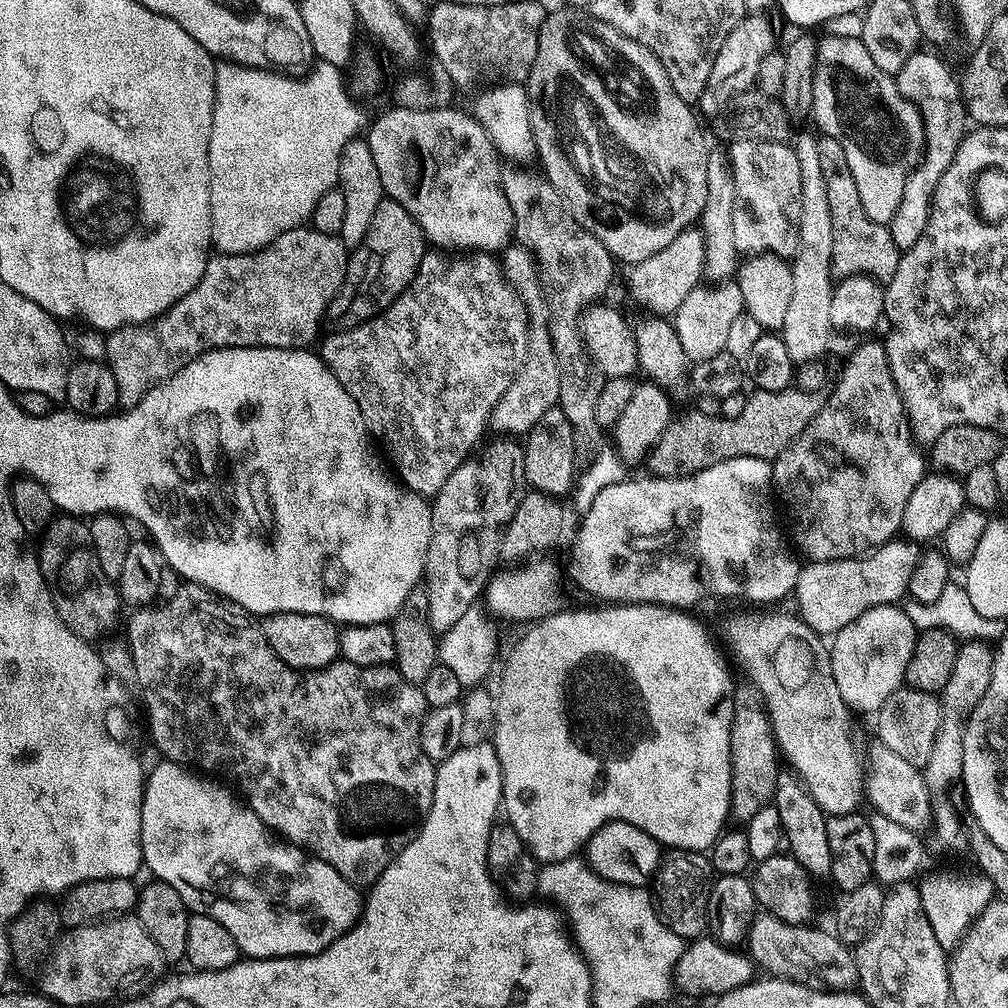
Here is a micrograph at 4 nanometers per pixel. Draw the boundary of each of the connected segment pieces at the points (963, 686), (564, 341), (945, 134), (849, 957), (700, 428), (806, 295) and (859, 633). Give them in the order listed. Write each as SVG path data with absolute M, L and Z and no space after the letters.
M966 640L957 647L954 658L954 670L950 674L950 682L938 693L942 718L938 726L938 738L934 740L934 750L930 750L930 758L923 766L924 781L928 792L932 795L932 820L934 833L948 848L961 847L964 844L964 830L961 820L956 818L956 812L950 808L944 798L944 788L959 781L962 777L962 742L964 741L964 725L968 715L978 706L978 702L986 694L986 686L992 673L991 643L982 640Z
M501 167L500 185L506 194L506 202L510 202L510 210L514 214L512 227L515 239L534 253L540 269L544 297L550 310L548 329L552 334L554 354L558 358L558 366L560 367L559 408L565 412L570 420L570 425L573 426L574 446L577 453L592 454L602 444L600 441L602 430L594 418L594 402L598 402L598 393L601 392L606 377L588 354L588 347L584 344L582 317L589 308L605 299L604 295L607 294L608 287L612 284L612 275L615 274L616 268L618 269L618 264L608 253L606 246L602 246L602 242L598 242L595 234L572 217L572 209L565 204L563 196L548 181L548 177L539 171L536 172L531 172L528 168Z
M918 50L910 58L906 58L906 66L894 74L898 90L907 100L916 101L916 109L924 119L924 159L906 180L906 187L902 190L902 202L894 218L887 224L894 242L899 248L906 249L914 246L918 238L928 225L932 213L932 199L938 186L942 182L942 174L946 174L946 166L954 162L960 149L960 143L970 128L968 112L964 109L964 93L960 91L960 80L944 65L944 60L935 51L924 52Z
M761 911L759 914L753 915L746 933L746 944L748 942L748 948L746 947L747 955L752 957L752 963L755 965L757 969L765 968L767 975L772 978L779 978L781 980L794 980L798 984L806 984L811 985L813 981L819 982L825 989L828 990L848 990L853 987L857 983L856 978L856 957L850 951L849 945L841 943L839 939L831 932L823 932L820 928L812 928L813 926L809 926L808 924L791 924L790 922L782 922L782 918L774 918L768 912Z
M789 390L787 392L762 392L753 391L748 396L746 406L742 406L742 414L738 418L725 416L707 416L695 410L673 415L672 421L662 430L658 442L650 449L646 457L646 464L653 477L662 480L677 480L680 476L694 476L714 466L718 462L726 462L730 458L762 458L769 462L776 459L782 450L786 450L810 426L810 422L818 414L818 410L825 402L825 397L819 392L801 392Z
M797 135L794 147L798 154L798 170L802 170L802 214L800 215L800 245L790 263L794 274L794 294L786 318L778 329L784 337L786 351L793 365L819 360L834 336L830 322L830 300L834 287L834 222L830 214L830 198L826 195L826 174L822 170L819 139L814 135Z
M883 604L866 610L850 626L842 626L831 637L832 683L838 686L838 694L848 703L853 713L868 712L875 714L904 684L906 666L910 654L914 654L918 629L912 625L903 607Z

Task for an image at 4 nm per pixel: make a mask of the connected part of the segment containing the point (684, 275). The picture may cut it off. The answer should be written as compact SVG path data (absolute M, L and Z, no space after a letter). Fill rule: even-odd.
M699 227L684 228L670 246L658 250L658 254L650 254L646 262L635 265L631 269L632 284L636 292L649 304L651 311L657 316L671 317L686 302L686 294L694 290L701 283L700 276L705 275L704 259L706 246L704 233Z

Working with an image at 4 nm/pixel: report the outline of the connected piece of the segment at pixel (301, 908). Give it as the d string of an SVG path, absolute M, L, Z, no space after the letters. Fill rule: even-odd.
M173 760L159 763L151 765L144 782L140 835L144 864L155 879L174 886L193 913L222 922L245 957L313 956L355 924L362 911L361 889L346 882L334 866L277 836L231 787Z

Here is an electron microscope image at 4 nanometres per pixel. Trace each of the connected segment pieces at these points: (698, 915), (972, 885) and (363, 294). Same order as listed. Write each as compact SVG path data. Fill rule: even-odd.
M669 848L660 857L660 865L650 881L652 908L656 917L674 934L696 938L705 931L708 922L708 890L710 887L710 860L705 853L685 848Z
M940 868L937 872L925 871L918 880L926 922L930 922L934 938L938 938L938 946L946 950L955 950L958 947L970 926L982 914L982 910L986 910L986 906L994 900L990 878L986 878L978 870L971 871L955 872L952 868Z
M390 198L380 200L364 243L348 257L344 281L340 292L332 299L328 316L336 319L337 325L352 328L386 310L386 306L390 306L390 302L394 302L394 298L398 298L398 294L402 294L402 290L410 286L425 251L424 231L420 229L410 210Z

